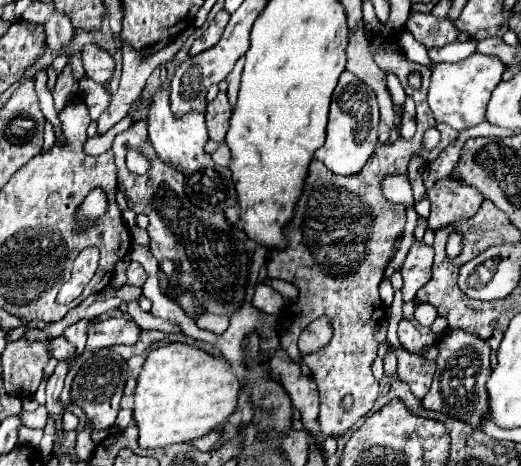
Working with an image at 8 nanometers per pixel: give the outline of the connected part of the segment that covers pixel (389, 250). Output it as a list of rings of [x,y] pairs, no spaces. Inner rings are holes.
[[[396,38],[386,40],[380,50],[374,52],[374,60],[382,70],[394,72],[400,78],[406,94],[414,98],[418,112],[416,136],[412,140],[398,138],[394,144],[376,148],[374,156],[358,176],[332,174],[314,160],[294,218],[284,232],[288,238],[288,248],[282,252],[270,252],[268,258],[268,278],[282,278],[298,288],[298,302],[286,304],[280,314],[280,340],[284,352],[294,362],[304,362],[312,370],[312,378],[318,384],[320,392],[320,428],[326,436],[334,438],[344,436],[354,422],[358,422],[372,410],[378,398],[378,382],[374,380],[370,366],[376,358],[378,342],[374,340],[374,328],[380,318],[372,316],[374,310],[382,306],[378,284],[384,278],[384,270],[394,256],[394,244],[402,236],[406,224],[404,204],[394,204],[384,198],[382,180],[390,174],[408,170],[408,162],[414,154],[420,154],[426,162],[436,160],[438,154],[458,136],[458,132],[454,132],[446,124],[438,124],[430,114],[430,108],[426,104],[426,90],[430,82],[428,66],[412,64],[398,50]],[[412,72],[418,72],[422,76],[422,86],[418,90],[410,88],[408,84],[408,76]],[[430,126],[438,128],[442,138],[434,150],[424,150],[420,130],[428,130]],[[332,216],[336,218],[336,224],[332,224]],[[320,316],[330,316],[334,320],[334,338],[320,352],[300,358],[298,336],[312,320]],[[348,394],[354,402],[350,408],[344,408],[342,398]]]

